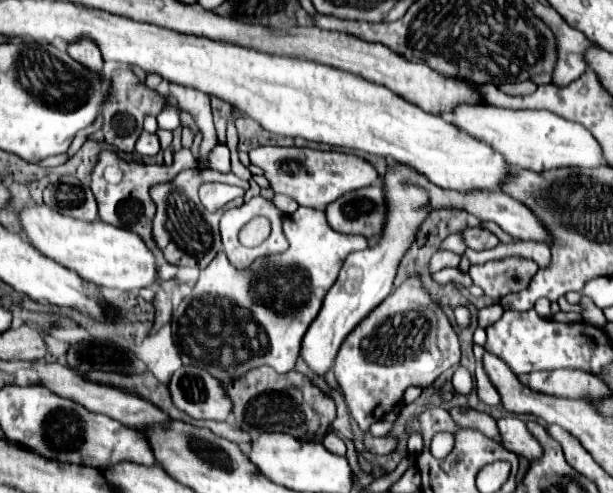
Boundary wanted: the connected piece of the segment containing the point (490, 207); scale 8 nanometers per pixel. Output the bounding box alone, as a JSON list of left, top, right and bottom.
[442,191,554,247]

